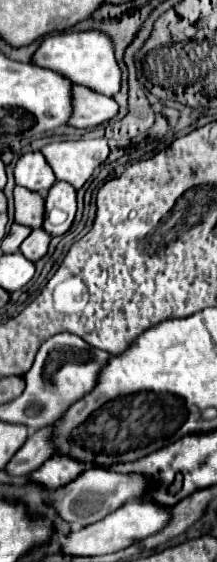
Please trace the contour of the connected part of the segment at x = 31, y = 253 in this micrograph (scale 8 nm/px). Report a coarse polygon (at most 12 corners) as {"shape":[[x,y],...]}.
{"shape":[[44,229],[32,233],[20,245],[30,261],[46,255],[50,235]]}

